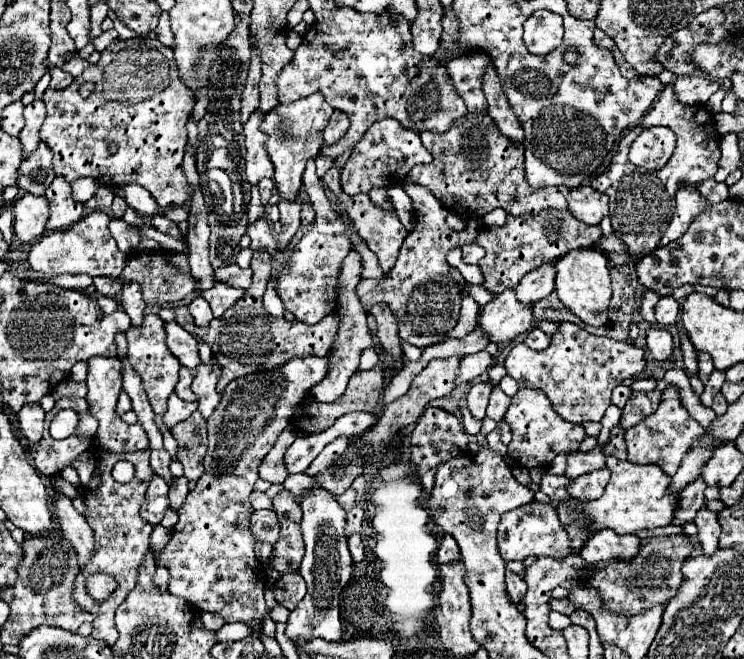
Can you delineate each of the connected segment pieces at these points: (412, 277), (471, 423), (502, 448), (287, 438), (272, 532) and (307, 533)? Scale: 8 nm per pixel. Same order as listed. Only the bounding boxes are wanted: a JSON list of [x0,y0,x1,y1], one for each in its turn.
[[357,183,479,347],[461,403,481,435],[487,428,514,466],[259,429,297,483],[251,511,279,545],[287,487,351,641]]

